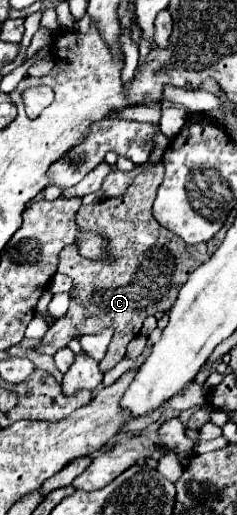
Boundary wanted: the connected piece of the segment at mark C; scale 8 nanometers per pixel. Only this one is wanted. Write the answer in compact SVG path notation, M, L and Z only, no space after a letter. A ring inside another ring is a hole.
M163 163L155 167L155 171L145 171L137 175L125 195L117 199L105 199L93 205L81 205L75 215L79 231L97 231L108 239L107 261L92 261L79 255L79 247L67 245L59 253L57 271L65 273L73 279L71 289L71 305L63 319L55 321L45 337L41 339L35 351L55 355L57 349L67 347L67 337L73 337L73 331L79 333L99 333L107 327L113 329L113 339L107 347L105 357L99 363L103 373L111 371L123 357L125 347L135 335L141 331L141 323L145 317L153 315L155 305L167 305L167 309L175 303L175 297L187 277L209 259L207 245L187 245L179 235L161 227L153 215L153 199L157 187L163 179Z

